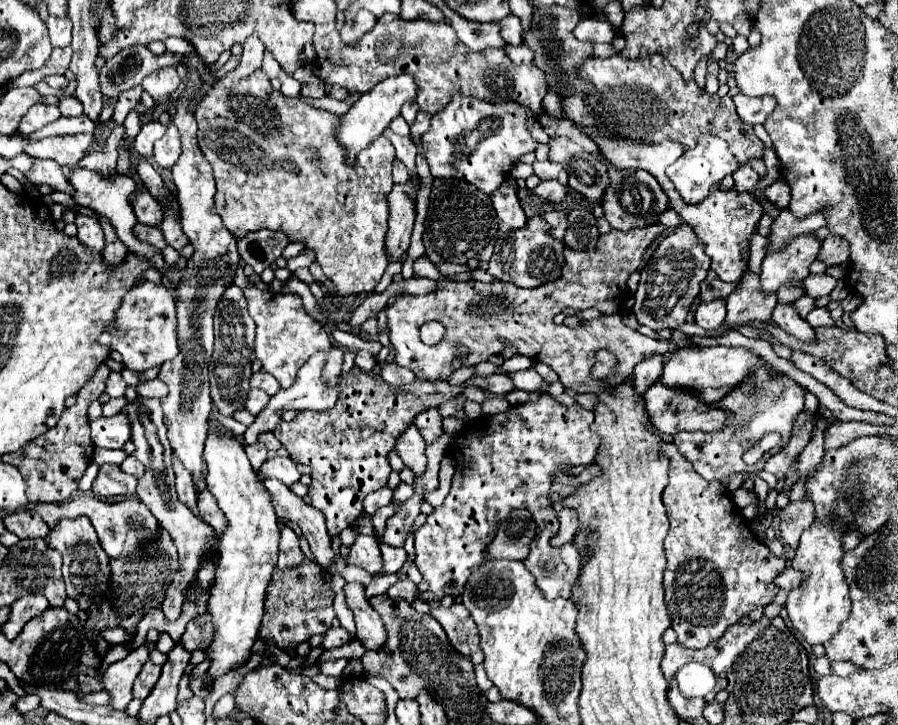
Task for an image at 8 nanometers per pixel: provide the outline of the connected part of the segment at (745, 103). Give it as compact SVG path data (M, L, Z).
M738 93L732 97L736 111L740 115L740 119L748 125L756 125L756 123L764 123L766 117L776 109L776 99L770 95L764 97L748 97L744 93Z

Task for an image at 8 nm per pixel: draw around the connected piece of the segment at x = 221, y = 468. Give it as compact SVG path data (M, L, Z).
M208 435L206 439L206 449L204 449L204 461L208 465L206 469L206 487L210 489L210 493L216 497L228 527L220 537L220 545L218 545L218 571L216 571L216 585L210 591L210 603L208 603L208 611L212 615L212 623L214 623L214 639L212 645L206 649L206 657L212 659L212 665L208 669L212 679L218 679L220 675L228 673L234 669L234 665L244 665L248 661L248 657L252 655L252 645L258 637L258 627L262 621L262 613L264 613L264 595L266 595L266 587L272 579L272 571L278 559L278 539L280 539L280 527L278 527L278 519L276 513L270 505L270 495L266 493L264 485L260 483L258 475L252 471L250 461L244 453L244 447L238 445L232 437L218 437L218 435Z

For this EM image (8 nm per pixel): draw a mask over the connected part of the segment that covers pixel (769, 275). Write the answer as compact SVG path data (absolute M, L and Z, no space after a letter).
M814 235L794 237L782 251L768 253L762 261L762 287L764 291L776 291L780 285L800 283L808 277L808 267L816 261L822 241Z

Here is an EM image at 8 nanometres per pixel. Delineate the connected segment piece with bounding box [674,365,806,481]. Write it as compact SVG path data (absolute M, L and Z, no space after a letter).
M762 365L754 369L738 387L734 387L728 397L722 397L712 405L716 409L726 411L730 417L722 431L712 431L712 433L680 431L674 437L674 445L680 449L680 453L686 459L694 463L694 469L706 481L724 481L734 473L758 473L764 469L764 463L746 465L742 455L748 449L756 447L766 433L780 433L782 441L778 447L774 447L774 453L782 449L790 439L790 427L794 423L794 417L804 409L804 395L806 387L798 385L788 375L778 373L772 365Z

